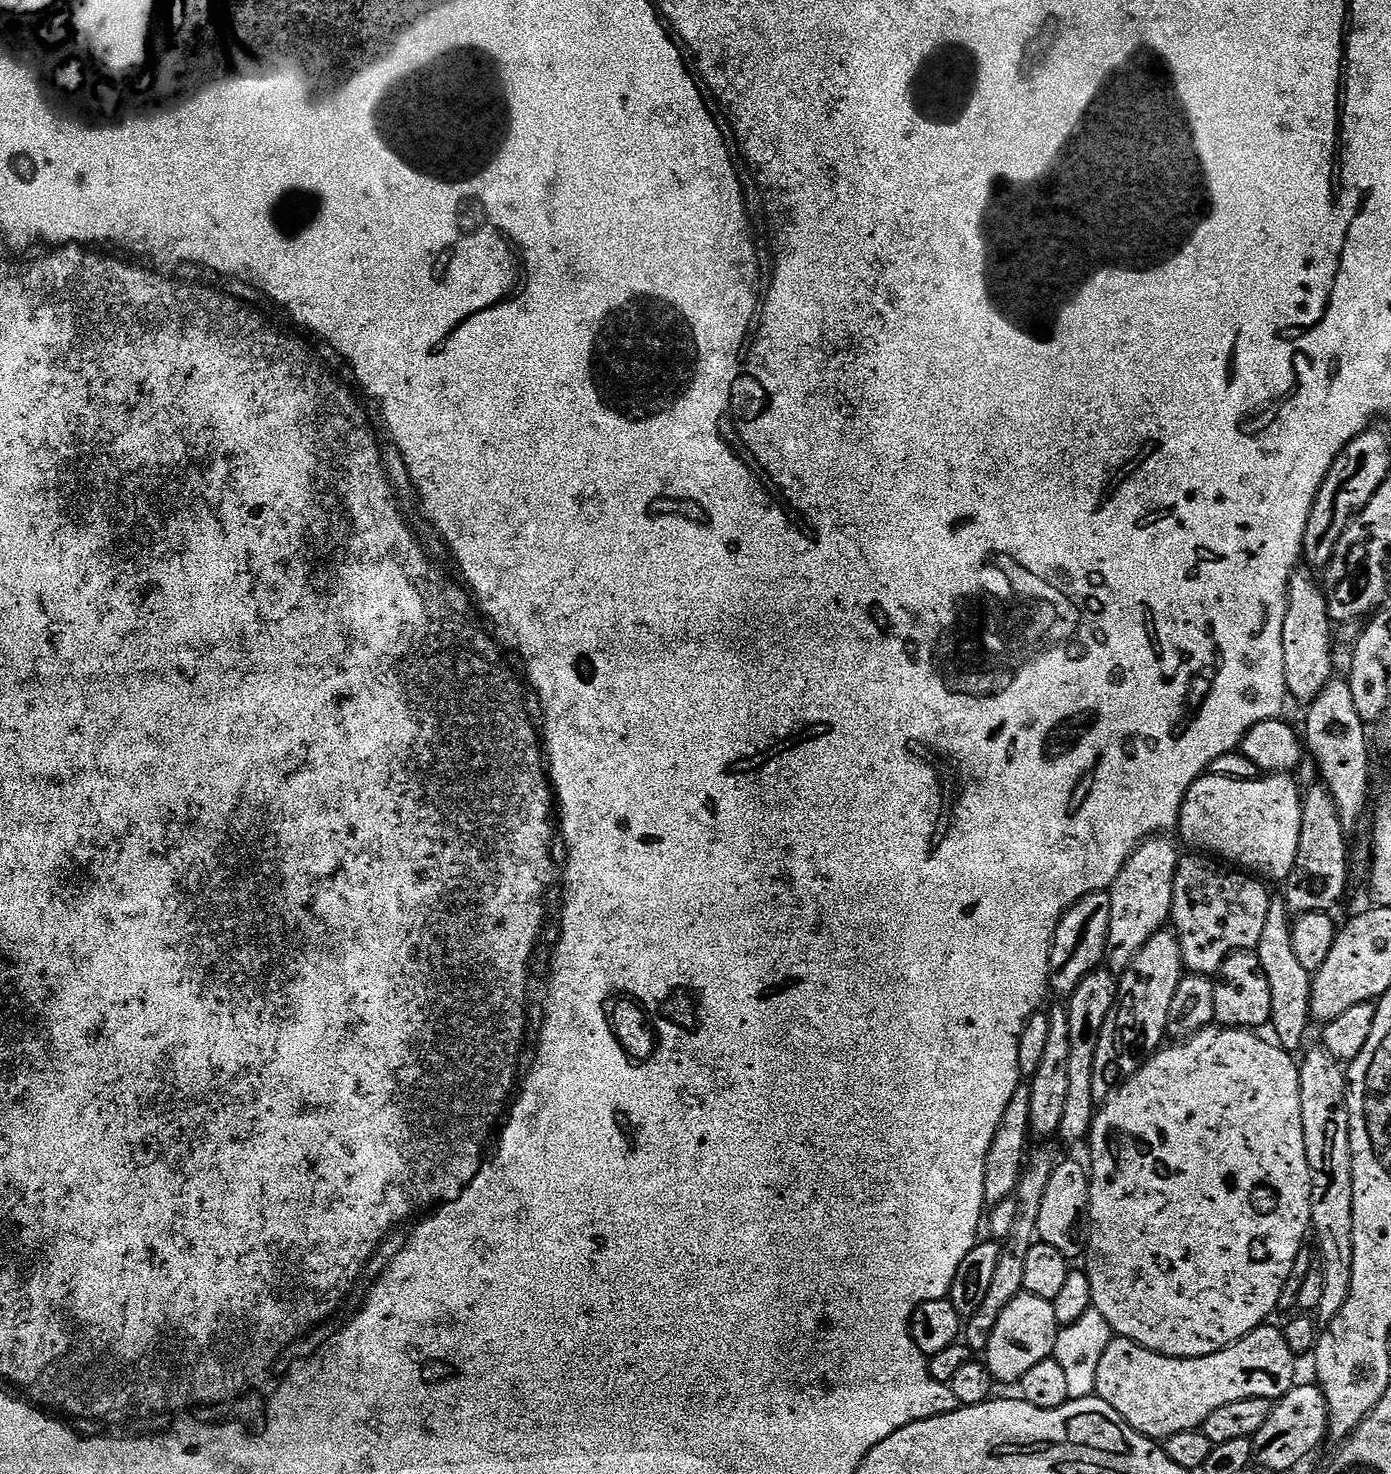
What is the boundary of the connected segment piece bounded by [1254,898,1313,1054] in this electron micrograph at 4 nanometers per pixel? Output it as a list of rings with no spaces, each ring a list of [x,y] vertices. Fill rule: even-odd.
[[[1273,899],[1270,910],[1266,914],[1266,927],[1262,929],[1262,942],[1258,942],[1254,951],[1256,957],[1262,962],[1266,982],[1270,982],[1270,1010],[1272,1011],[1270,1028],[1276,1031],[1275,1043],[1279,1044],[1284,1051],[1296,1054],[1305,1047],[1304,1035],[1307,1034],[1308,1024],[1310,1025],[1312,1020],[1310,990],[1313,973],[1307,972],[1298,963],[1298,957],[1294,955],[1292,926],[1293,921],[1290,919],[1287,904],[1283,899]]]

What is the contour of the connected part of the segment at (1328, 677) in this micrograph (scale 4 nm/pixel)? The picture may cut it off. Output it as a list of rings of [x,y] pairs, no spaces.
[[[1307,567],[1293,570],[1288,583],[1286,622],[1282,622],[1282,650],[1284,666],[1282,684],[1289,697],[1297,696],[1303,702],[1311,702],[1322,694],[1325,686],[1334,679],[1332,672],[1332,640],[1334,644],[1334,621],[1328,615],[1328,603],[1324,597],[1321,581],[1312,576]]]

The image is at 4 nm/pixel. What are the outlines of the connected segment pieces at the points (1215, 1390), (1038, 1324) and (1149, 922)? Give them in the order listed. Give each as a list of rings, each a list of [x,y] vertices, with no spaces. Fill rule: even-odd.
[[[1268,1327],[1255,1328],[1238,1342],[1214,1354],[1185,1360],[1181,1360],[1179,1356],[1163,1356],[1152,1352],[1140,1344],[1135,1344],[1133,1340],[1113,1338],[1110,1346],[1106,1346],[1106,1354],[1102,1354],[1102,1362],[1098,1362],[1095,1395],[1114,1406],[1114,1410],[1122,1414],[1122,1418],[1131,1428],[1157,1442],[1166,1441],[1174,1434],[1182,1434],[1186,1430],[1203,1429],[1206,1418],[1210,1418],[1214,1410],[1230,1406],[1230,1402],[1242,1402],[1246,1398],[1278,1401],[1297,1383],[1298,1357],[1292,1353],[1290,1346],[1286,1346],[1283,1331],[1279,1327]]]
[[[1021,1294],[1002,1310],[998,1322],[994,1326],[994,1334],[990,1334],[986,1363],[993,1381],[1015,1385],[1038,1362],[1049,1359],[1053,1355],[1052,1347],[1058,1344],[1058,1325],[1054,1318],[1054,1306],[1050,1300],[1037,1296]]]
[[[1153,838],[1150,840],[1145,840],[1132,856],[1126,862],[1126,866],[1122,866],[1122,870],[1118,874],[1118,878],[1113,882],[1110,889],[1110,930],[1108,931],[1108,954],[1106,957],[1106,967],[1109,972],[1115,972],[1117,974],[1122,974],[1130,966],[1132,959],[1138,954],[1138,950],[1142,946],[1146,946],[1146,942],[1150,942],[1150,938],[1155,932],[1161,931],[1169,923],[1172,914],[1172,895],[1174,894],[1174,874],[1176,873],[1176,867],[1180,861],[1181,853],[1176,852],[1174,845],[1168,841],[1168,838]]]

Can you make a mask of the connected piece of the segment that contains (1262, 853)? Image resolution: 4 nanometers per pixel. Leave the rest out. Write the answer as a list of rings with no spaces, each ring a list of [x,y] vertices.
[[[1264,774],[1254,780],[1241,780],[1240,804],[1216,804],[1217,777],[1199,776],[1180,807],[1178,833],[1197,853],[1211,854],[1268,882],[1287,881],[1298,854],[1304,805],[1302,788],[1292,779],[1288,774]]]

